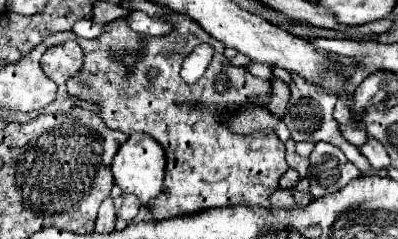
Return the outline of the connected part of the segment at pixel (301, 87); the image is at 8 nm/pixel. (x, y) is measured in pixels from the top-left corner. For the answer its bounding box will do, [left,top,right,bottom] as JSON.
[274,68,370,174]

